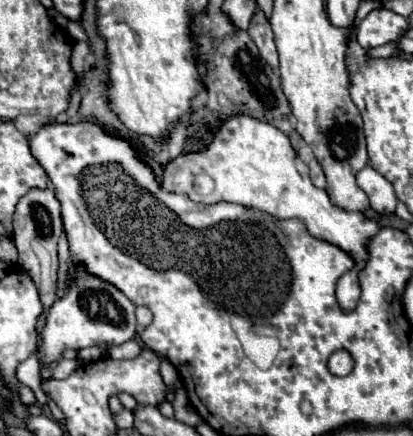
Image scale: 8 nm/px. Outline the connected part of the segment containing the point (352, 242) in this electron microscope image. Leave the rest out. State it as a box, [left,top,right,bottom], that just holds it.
[162,115,380,271]

